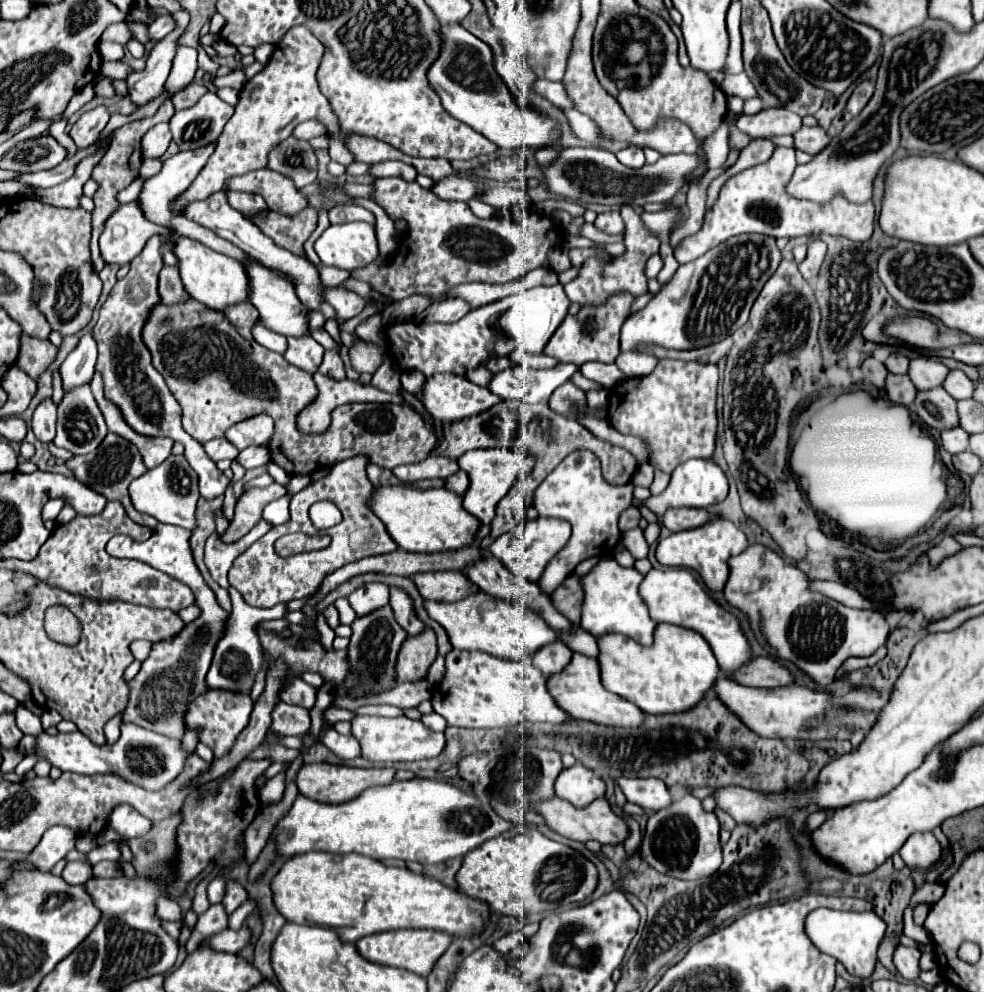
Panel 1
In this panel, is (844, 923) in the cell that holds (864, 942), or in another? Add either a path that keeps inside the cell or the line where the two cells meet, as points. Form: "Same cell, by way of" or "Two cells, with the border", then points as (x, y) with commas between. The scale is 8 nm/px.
Same cell, by way of (859, 933)

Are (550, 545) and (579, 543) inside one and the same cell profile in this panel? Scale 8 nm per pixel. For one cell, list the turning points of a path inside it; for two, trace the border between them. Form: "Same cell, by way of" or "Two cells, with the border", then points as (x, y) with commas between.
Two cells, with the border (548, 565), (565, 548), (566, 543), (570, 540), (570, 525)

